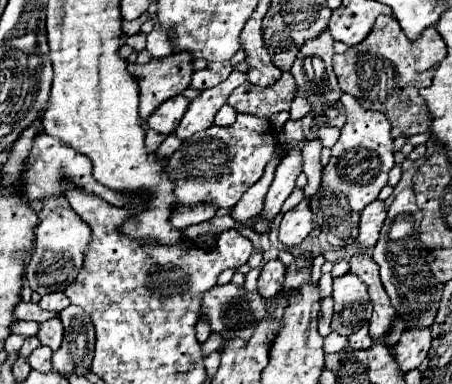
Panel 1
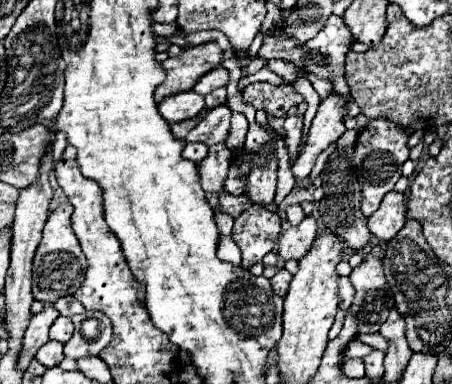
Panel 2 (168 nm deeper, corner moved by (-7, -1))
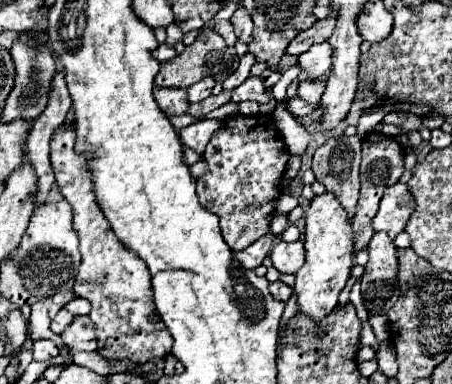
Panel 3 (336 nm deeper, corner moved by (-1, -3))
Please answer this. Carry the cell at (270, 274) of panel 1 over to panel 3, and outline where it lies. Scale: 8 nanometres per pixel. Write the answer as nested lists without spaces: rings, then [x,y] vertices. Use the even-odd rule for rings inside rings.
[[[272,282],[270,284],[270,294],[274,296],[274,300],[280,300],[280,302],[288,302],[288,298],[292,296],[292,288],[286,286],[284,282]]]

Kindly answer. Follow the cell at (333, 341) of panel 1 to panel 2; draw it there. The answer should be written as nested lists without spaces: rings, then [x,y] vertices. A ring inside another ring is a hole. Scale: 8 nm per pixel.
[[[354,338],[354,340],[348,342],[348,346],[346,346],[346,350],[344,350],[344,356],[346,356],[346,358],[362,358],[362,356],[368,354],[368,352],[370,352],[368,346],[362,344],[358,338]]]

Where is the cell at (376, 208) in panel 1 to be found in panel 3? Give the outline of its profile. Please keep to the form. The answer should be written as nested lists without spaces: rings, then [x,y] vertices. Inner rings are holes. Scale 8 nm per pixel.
[[[396,182],[384,192],[380,210],[372,220],[372,226],[376,232],[384,230],[390,238],[396,238],[396,234],[400,234],[406,228],[406,222],[412,216],[412,212],[414,212],[412,192],[408,190],[406,184]]]

